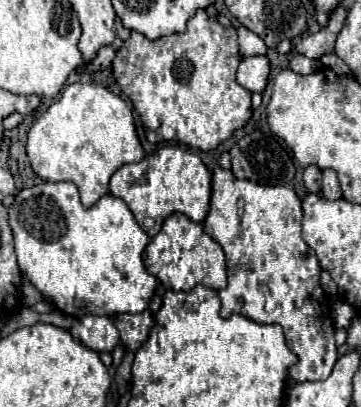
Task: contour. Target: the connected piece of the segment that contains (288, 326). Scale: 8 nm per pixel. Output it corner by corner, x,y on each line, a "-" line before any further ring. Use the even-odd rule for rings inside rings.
216,166
212,170
212,198
210,212
204,220
204,230
222,246
226,256
228,286
220,290
220,316
226,318
232,314
242,314
254,322
278,322
284,330
286,346
298,358
298,362
288,370
290,378
296,382
328,378
338,358
336,350
328,348
328,344
334,340
334,328
328,314
330,306
320,286
320,266
316,254
302,238
302,208
296,192
288,186
262,186
250,180
238,180
232,170
-
264,307
276,308
266,312

